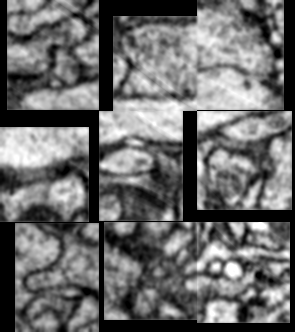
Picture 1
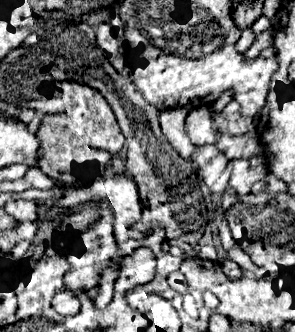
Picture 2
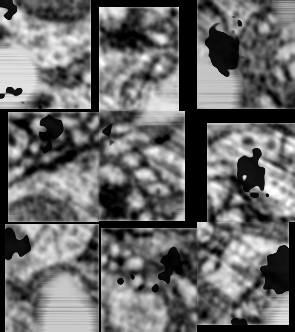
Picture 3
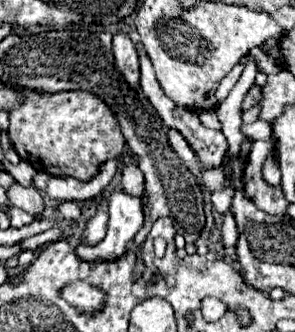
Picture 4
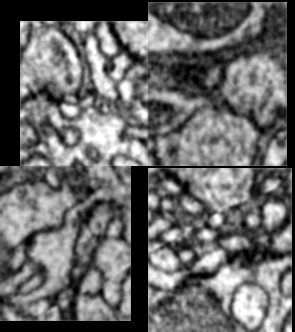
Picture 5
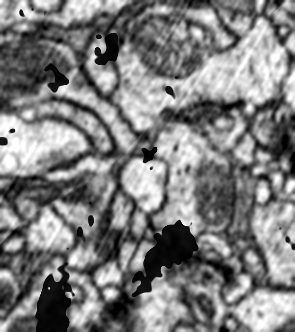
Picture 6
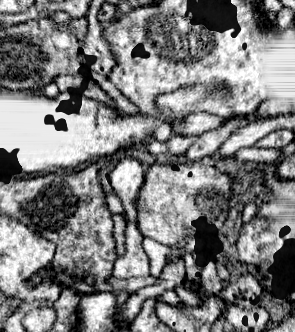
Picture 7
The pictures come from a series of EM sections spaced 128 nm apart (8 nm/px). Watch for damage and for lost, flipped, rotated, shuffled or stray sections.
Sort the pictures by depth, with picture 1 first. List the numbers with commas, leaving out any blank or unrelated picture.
1, 7, 6, 2, 4, 5, 3

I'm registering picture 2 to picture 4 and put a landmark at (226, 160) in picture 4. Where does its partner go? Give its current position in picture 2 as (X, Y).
(208, 150)

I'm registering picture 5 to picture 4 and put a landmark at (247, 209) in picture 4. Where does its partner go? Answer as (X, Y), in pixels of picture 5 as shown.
(128, 55)

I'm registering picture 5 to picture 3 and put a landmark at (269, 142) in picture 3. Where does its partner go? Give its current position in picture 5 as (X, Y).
(78, 286)

